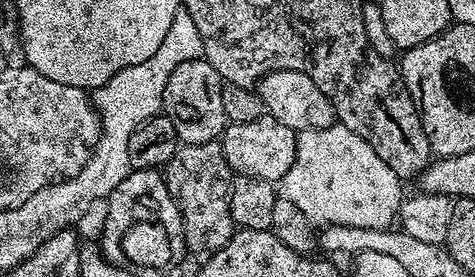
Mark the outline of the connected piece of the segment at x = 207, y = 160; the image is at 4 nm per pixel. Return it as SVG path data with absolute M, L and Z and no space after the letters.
M219 142L183 144L166 164L163 180L181 210L188 253L210 254L221 250L221 246L225 246L225 242L229 242L231 235L236 232L229 214L232 179L231 167L225 162L223 145Z

